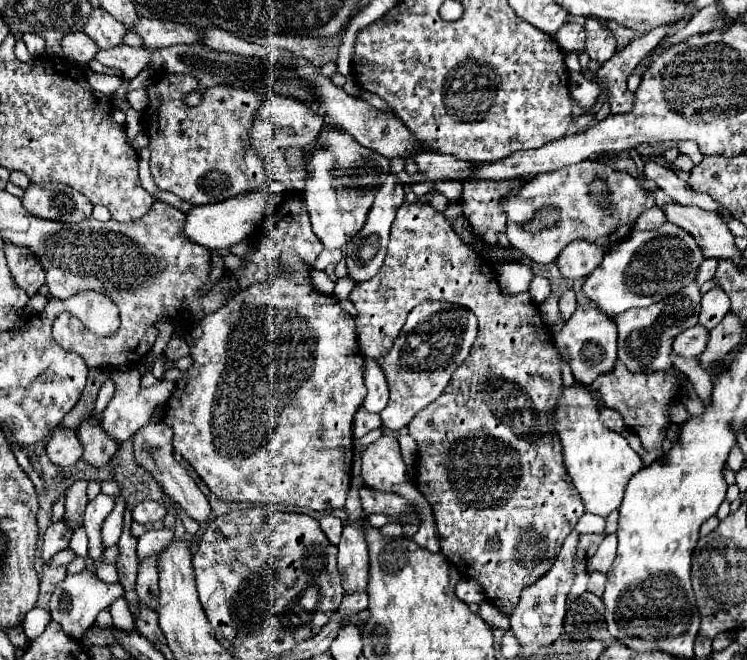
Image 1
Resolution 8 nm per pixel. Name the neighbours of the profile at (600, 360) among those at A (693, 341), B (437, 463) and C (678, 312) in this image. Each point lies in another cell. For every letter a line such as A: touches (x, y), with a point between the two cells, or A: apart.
A: apart
B: touches (555, 347)
C: touches (616, 337)

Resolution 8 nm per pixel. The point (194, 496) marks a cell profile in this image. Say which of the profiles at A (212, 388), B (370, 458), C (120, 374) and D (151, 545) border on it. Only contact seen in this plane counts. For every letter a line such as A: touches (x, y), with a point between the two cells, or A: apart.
A: touches (172, 434)
B: apart
C: touches (137, 430)
D: apart

